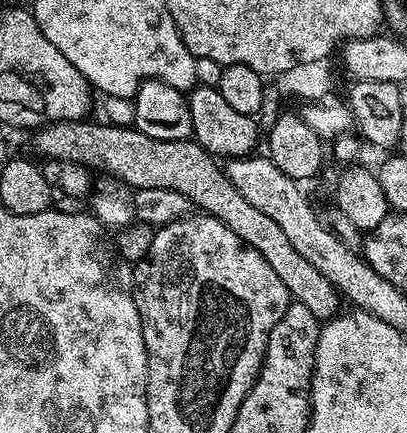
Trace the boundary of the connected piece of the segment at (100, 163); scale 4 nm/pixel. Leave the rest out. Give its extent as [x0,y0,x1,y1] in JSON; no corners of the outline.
[33,120,344,323]

